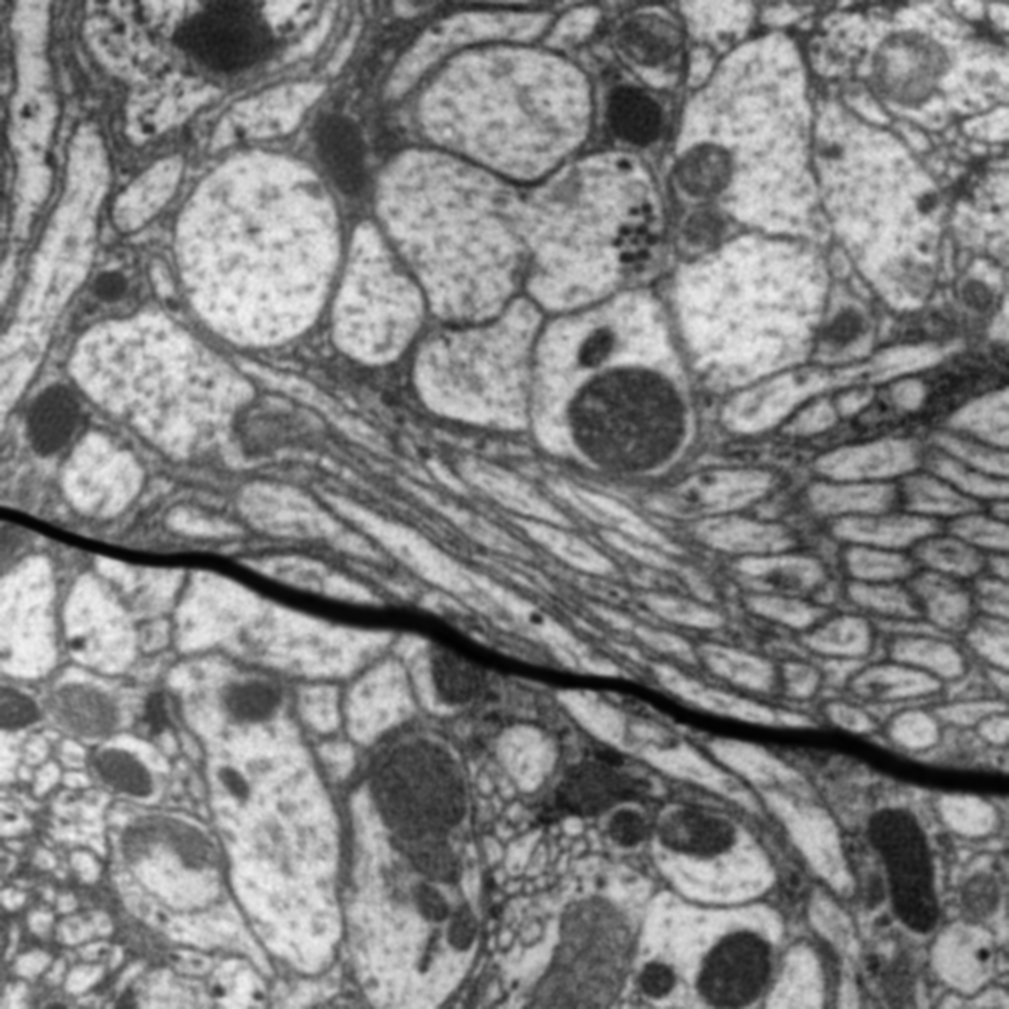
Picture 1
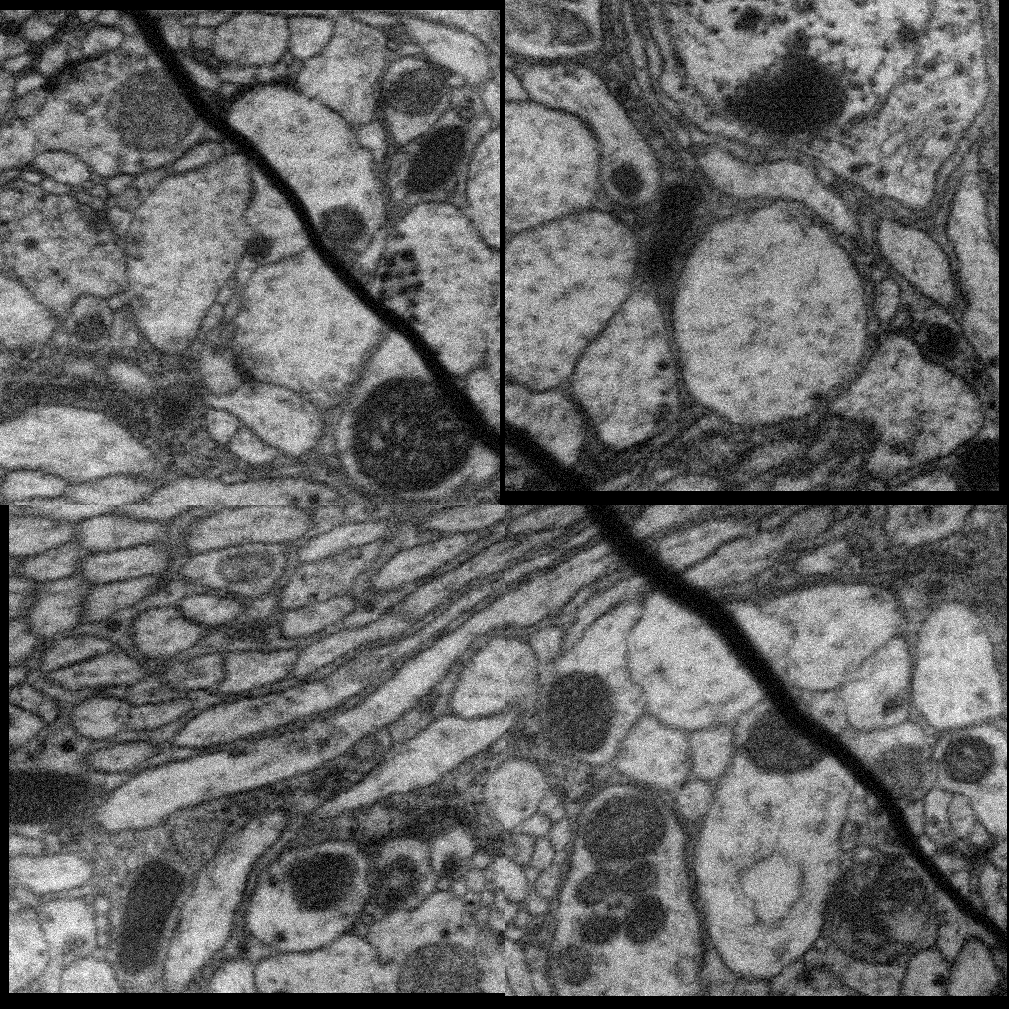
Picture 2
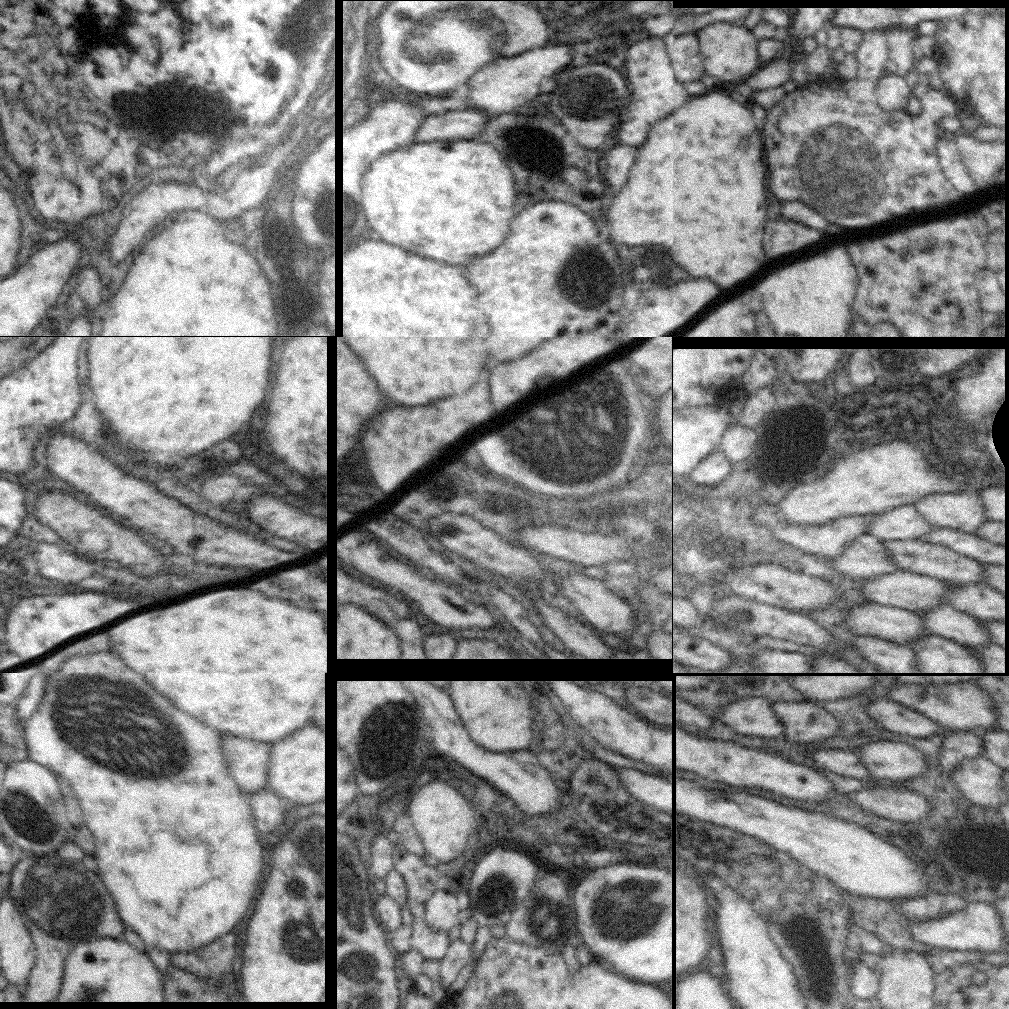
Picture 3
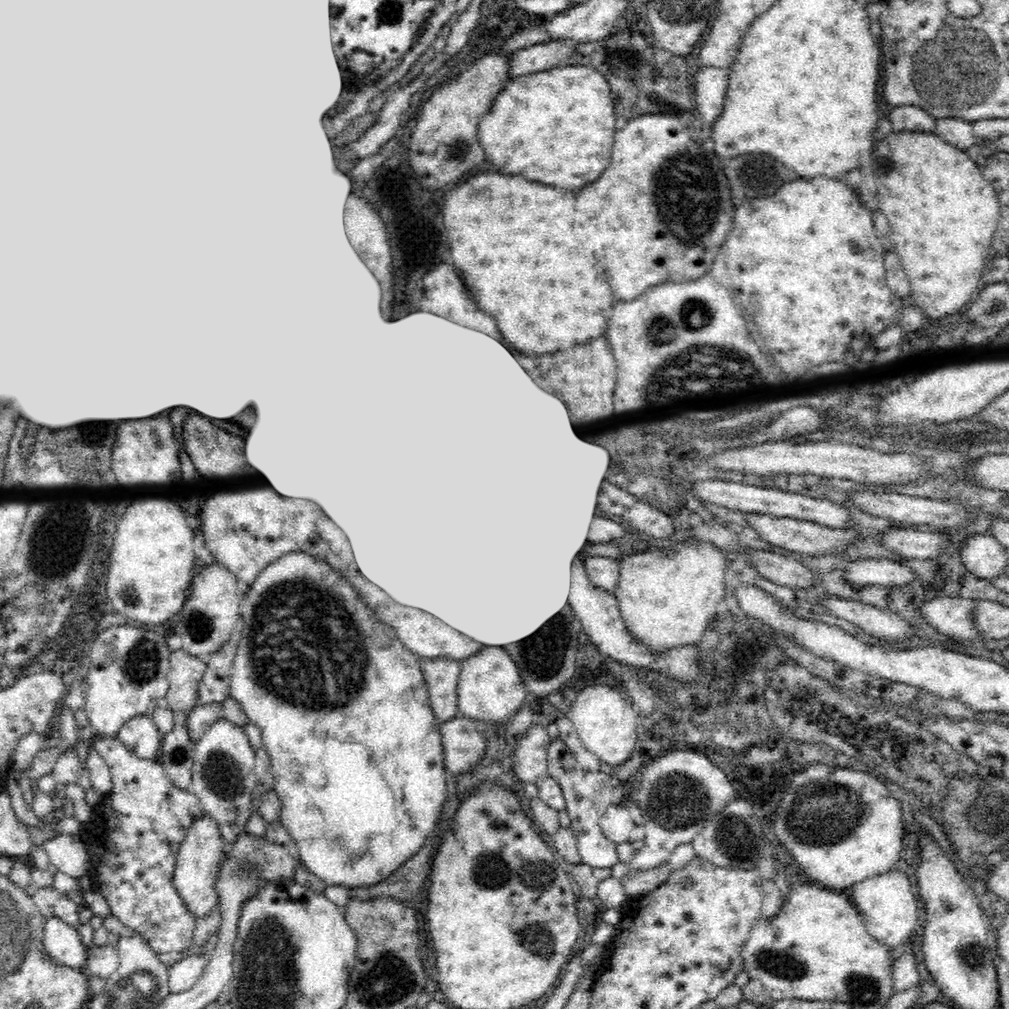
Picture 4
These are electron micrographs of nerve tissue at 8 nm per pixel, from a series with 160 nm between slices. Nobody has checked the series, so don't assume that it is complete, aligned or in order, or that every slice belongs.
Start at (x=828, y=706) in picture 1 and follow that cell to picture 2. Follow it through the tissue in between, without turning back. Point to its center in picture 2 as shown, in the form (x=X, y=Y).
(x=146, y=718)

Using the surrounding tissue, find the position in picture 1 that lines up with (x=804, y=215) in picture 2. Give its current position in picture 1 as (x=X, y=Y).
(x=224, y=165)

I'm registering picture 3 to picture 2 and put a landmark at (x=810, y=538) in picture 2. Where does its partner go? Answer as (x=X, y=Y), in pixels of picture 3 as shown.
(x=100, y=555)

